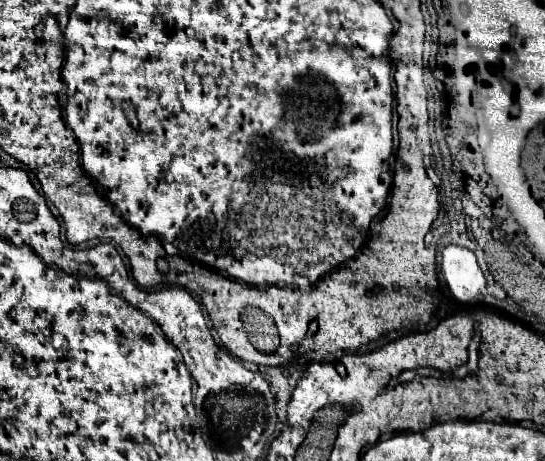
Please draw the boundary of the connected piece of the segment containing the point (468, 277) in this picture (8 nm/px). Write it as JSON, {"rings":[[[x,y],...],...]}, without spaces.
{"rings":[[[445,244],[443,250],[441,250],[441,274],[443,274],[443,280],[447,282],[451,294],[459,300],[459,302],[475,302],[479,300],[479,292],[485,290],[485,276],[477,264],[477,258],[475,254],[465,248],[465,246],[459,246],[459,244]]]}

